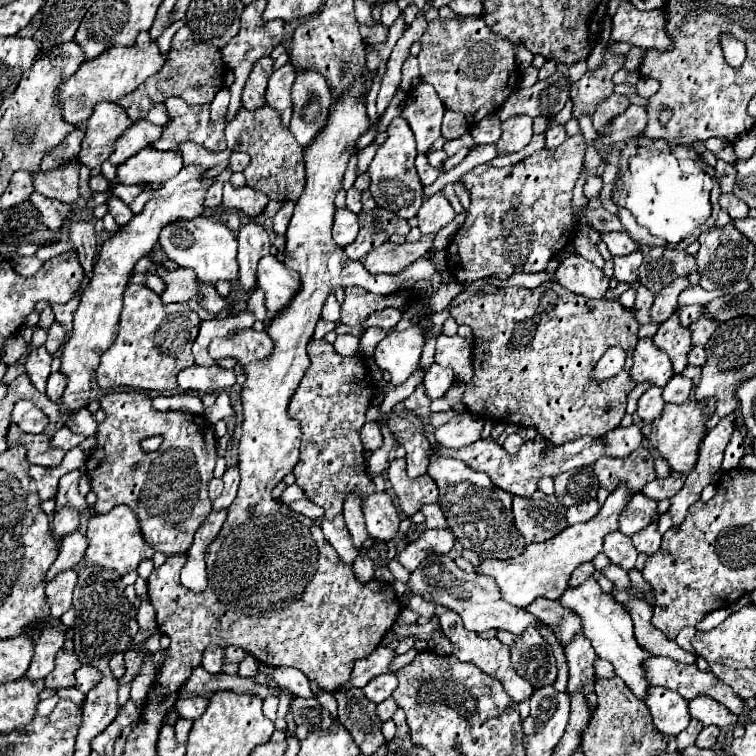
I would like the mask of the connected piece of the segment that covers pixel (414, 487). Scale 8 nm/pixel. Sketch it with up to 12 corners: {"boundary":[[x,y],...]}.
{"boundary":[[393,460],[387,476],[403,514],[437,502],[429,476],[411,480],[405,460]]}

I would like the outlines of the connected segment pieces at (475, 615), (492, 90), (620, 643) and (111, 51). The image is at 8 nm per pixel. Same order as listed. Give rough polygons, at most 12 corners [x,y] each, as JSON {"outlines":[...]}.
{"outlines":[[[429,556],[411,574],[431,594],[473,632],[521,636],[533,614],[501,600],[497,582]],[[481,16],[429,22],[421,82],[469,126],[519,88]],[[597,580],[559,602],[581,616],[597,656],[645,700],[651,654],[637,644],[629,612]],[[141,32],[83,62],[63,80],[63,118],[83,126],[101,100],[115,102],[163,68]]]}

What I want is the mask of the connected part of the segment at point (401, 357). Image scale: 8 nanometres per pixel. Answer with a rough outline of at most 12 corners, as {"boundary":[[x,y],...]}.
{"boundary":[[417,324],[377,344],[373,358],[401,386],[417,370]]}

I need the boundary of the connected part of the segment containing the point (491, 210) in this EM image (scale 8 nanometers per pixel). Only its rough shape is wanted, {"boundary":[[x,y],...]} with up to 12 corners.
{"boundary":[[583,136],[459,182],[461,284],[541,272],[575,234]]}

